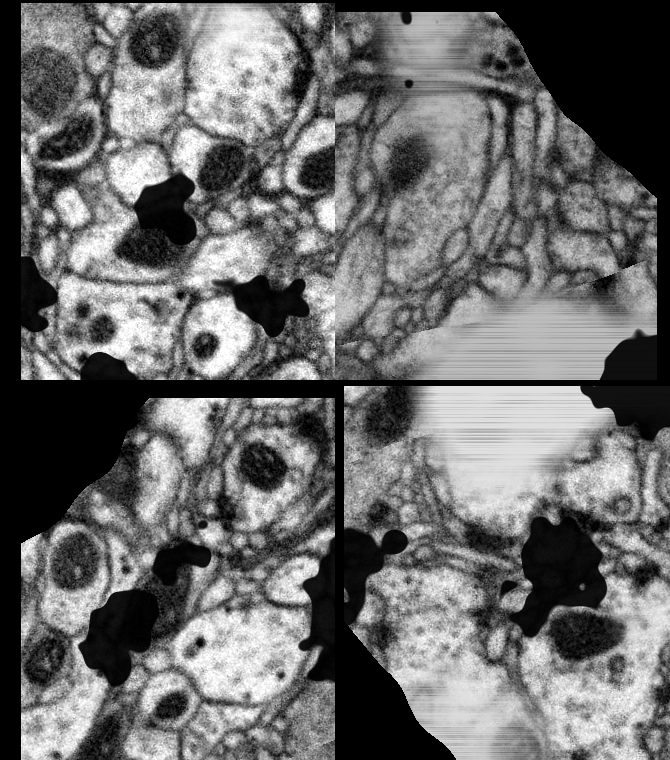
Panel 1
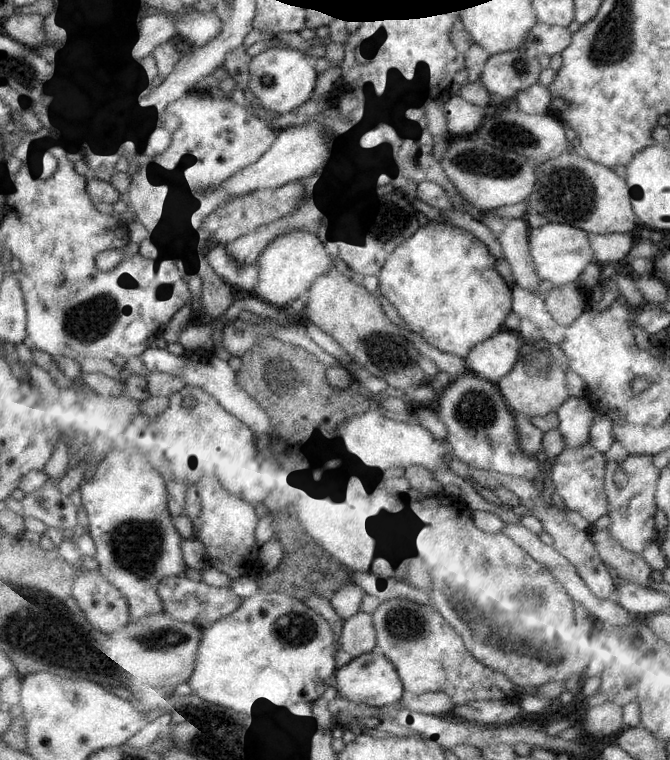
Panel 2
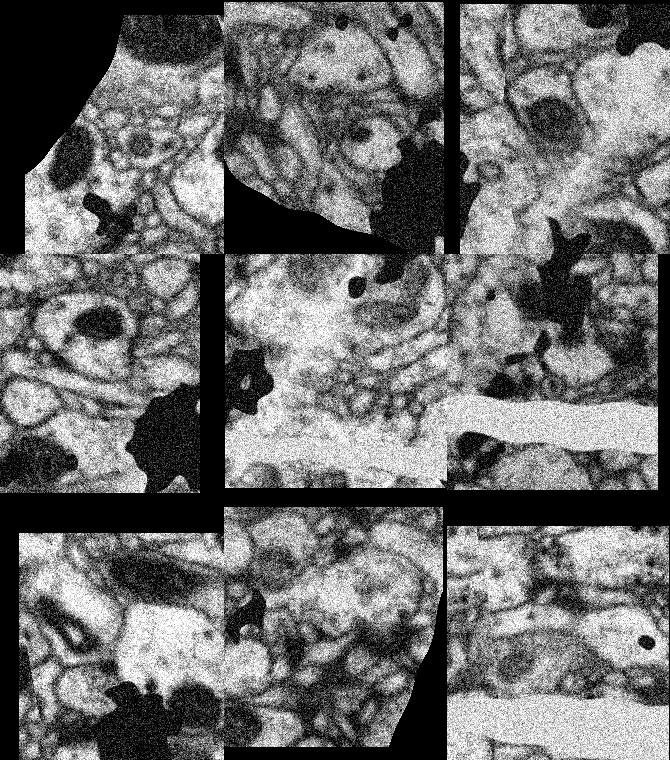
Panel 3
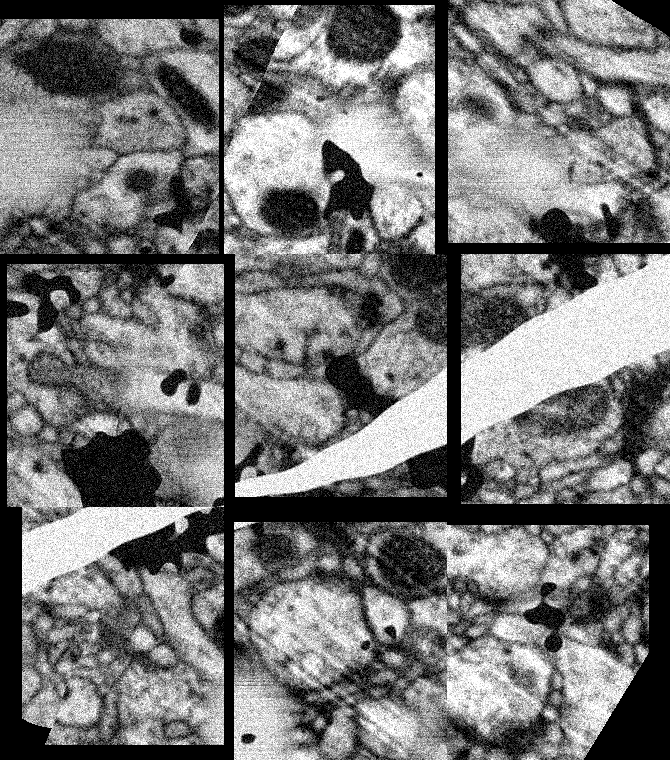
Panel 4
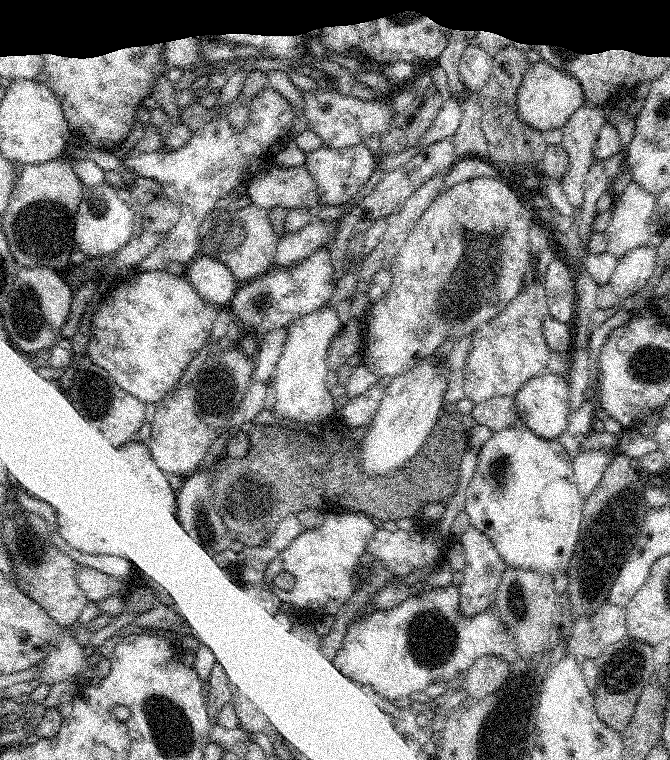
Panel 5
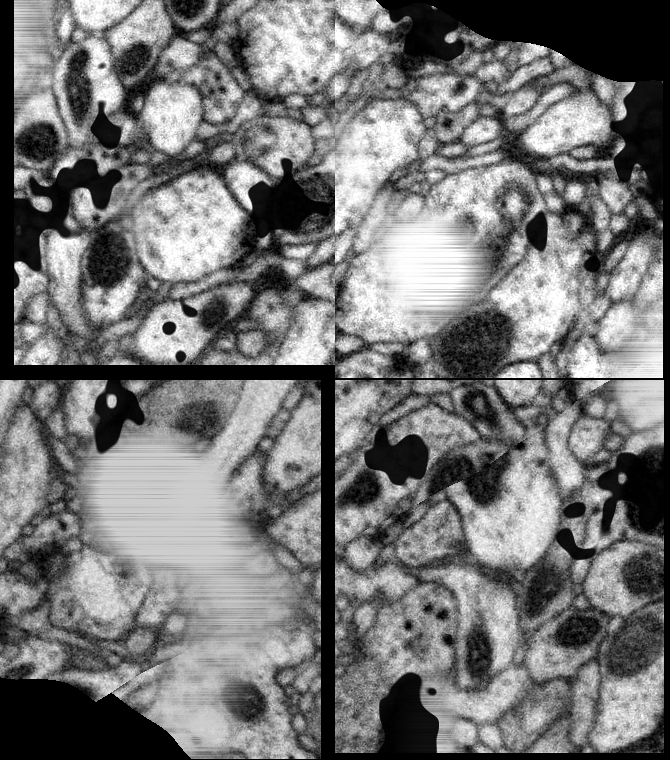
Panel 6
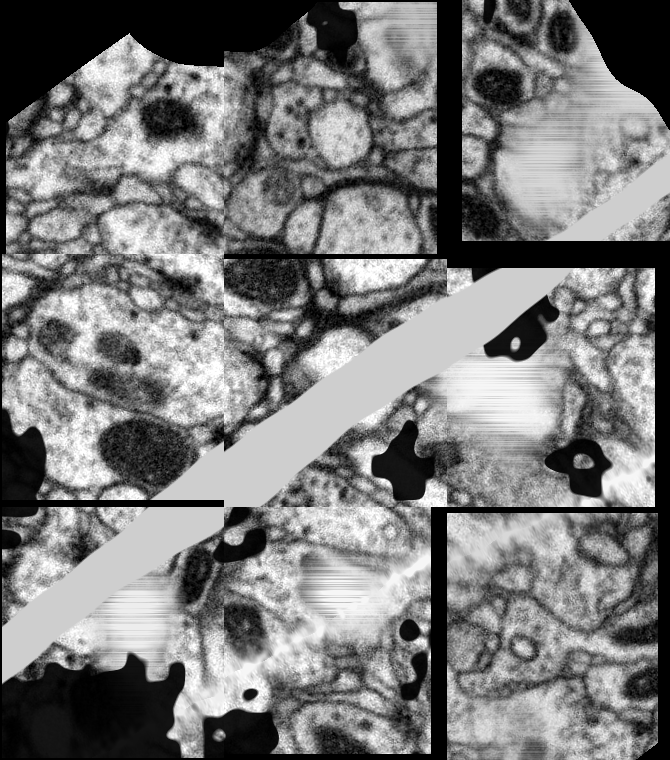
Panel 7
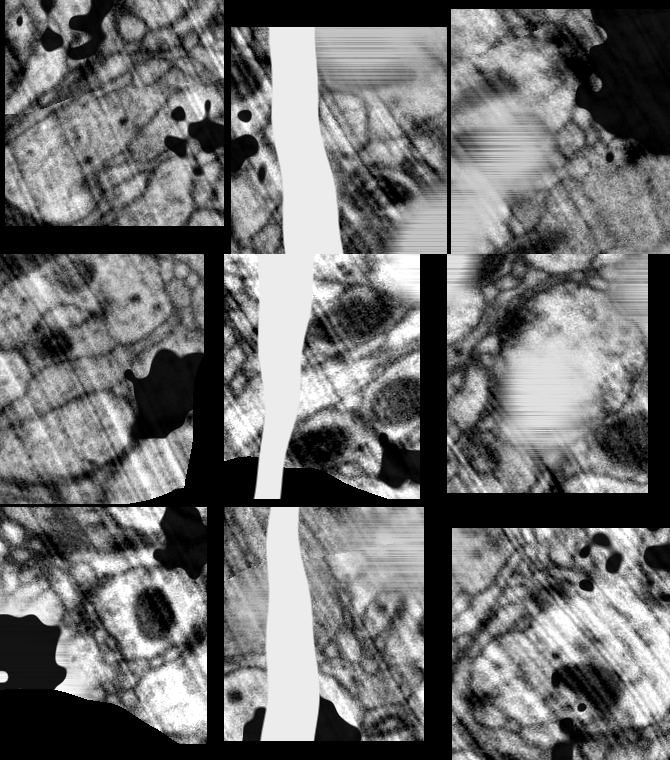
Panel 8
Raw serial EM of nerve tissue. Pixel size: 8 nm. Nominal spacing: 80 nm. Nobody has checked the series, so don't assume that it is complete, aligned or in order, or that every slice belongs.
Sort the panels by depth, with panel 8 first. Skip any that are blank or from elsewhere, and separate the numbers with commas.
8, 1, 5, 2, 3, 4, 6, 7

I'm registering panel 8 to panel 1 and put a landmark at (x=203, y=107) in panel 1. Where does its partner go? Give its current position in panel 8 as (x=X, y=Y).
(x=633, y=352)

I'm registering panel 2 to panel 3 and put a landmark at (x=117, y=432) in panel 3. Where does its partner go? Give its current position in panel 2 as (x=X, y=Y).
(x=463, y=694)

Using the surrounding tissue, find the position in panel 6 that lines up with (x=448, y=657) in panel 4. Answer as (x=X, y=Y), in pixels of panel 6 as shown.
(x=290, y=93)

